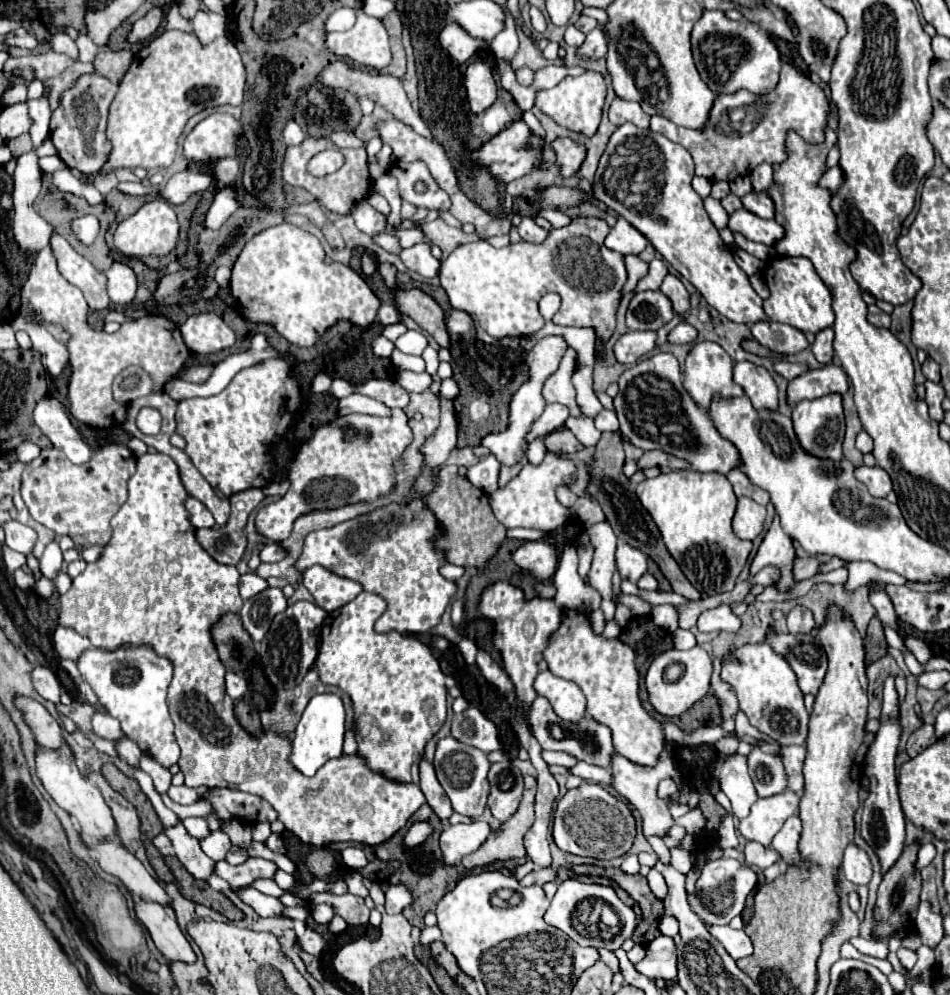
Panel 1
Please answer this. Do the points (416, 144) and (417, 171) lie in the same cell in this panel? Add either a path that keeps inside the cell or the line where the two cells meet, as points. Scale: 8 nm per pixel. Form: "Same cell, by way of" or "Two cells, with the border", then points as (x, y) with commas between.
Two cells, with the border (397, 162), (404, 164), (414, 162), (415, 160), (422, 160), (429, 167), (430, 173), (439, 185), (439, 188), (450, 195)

